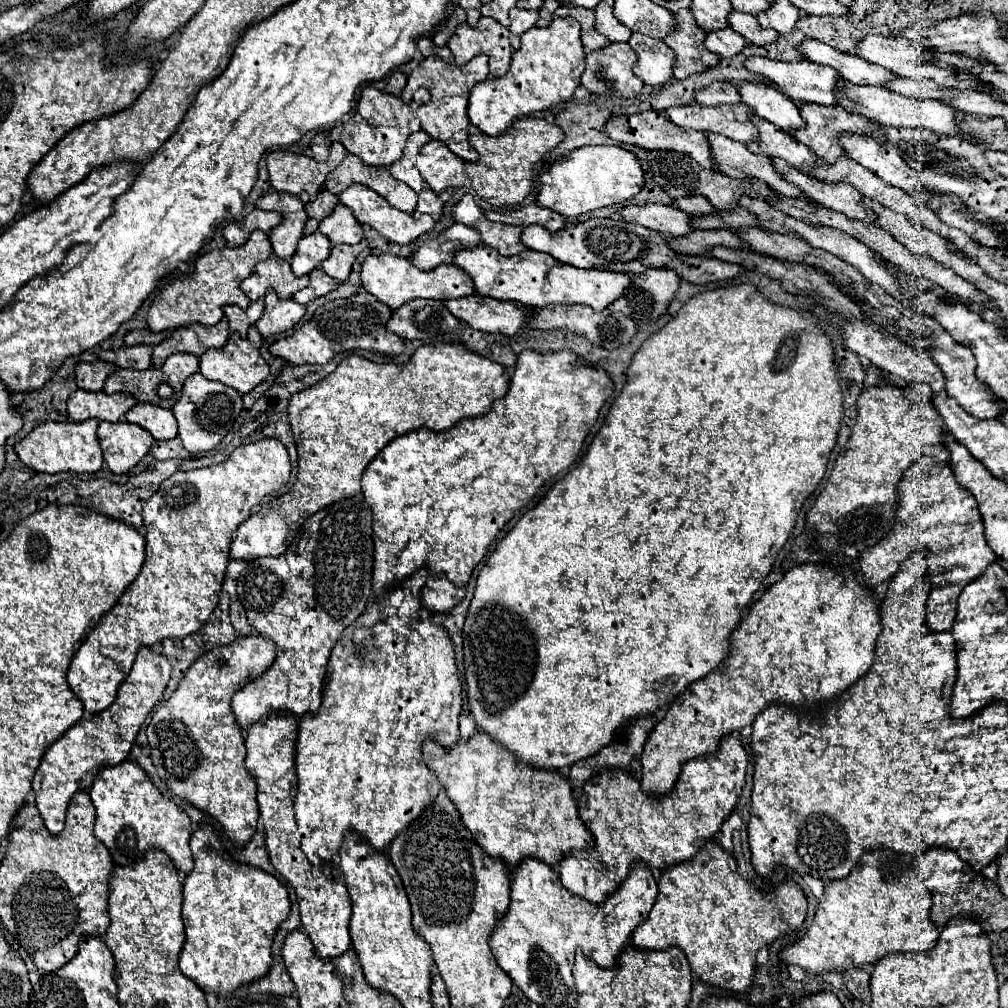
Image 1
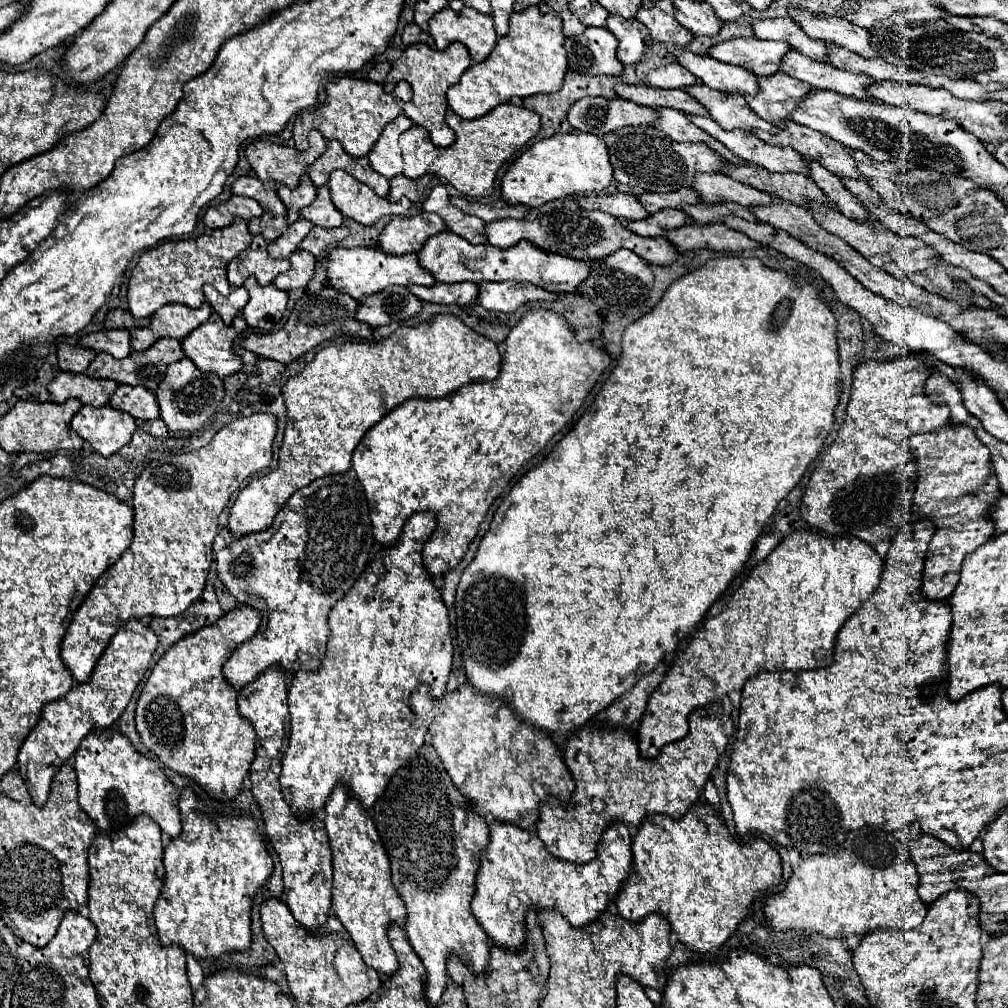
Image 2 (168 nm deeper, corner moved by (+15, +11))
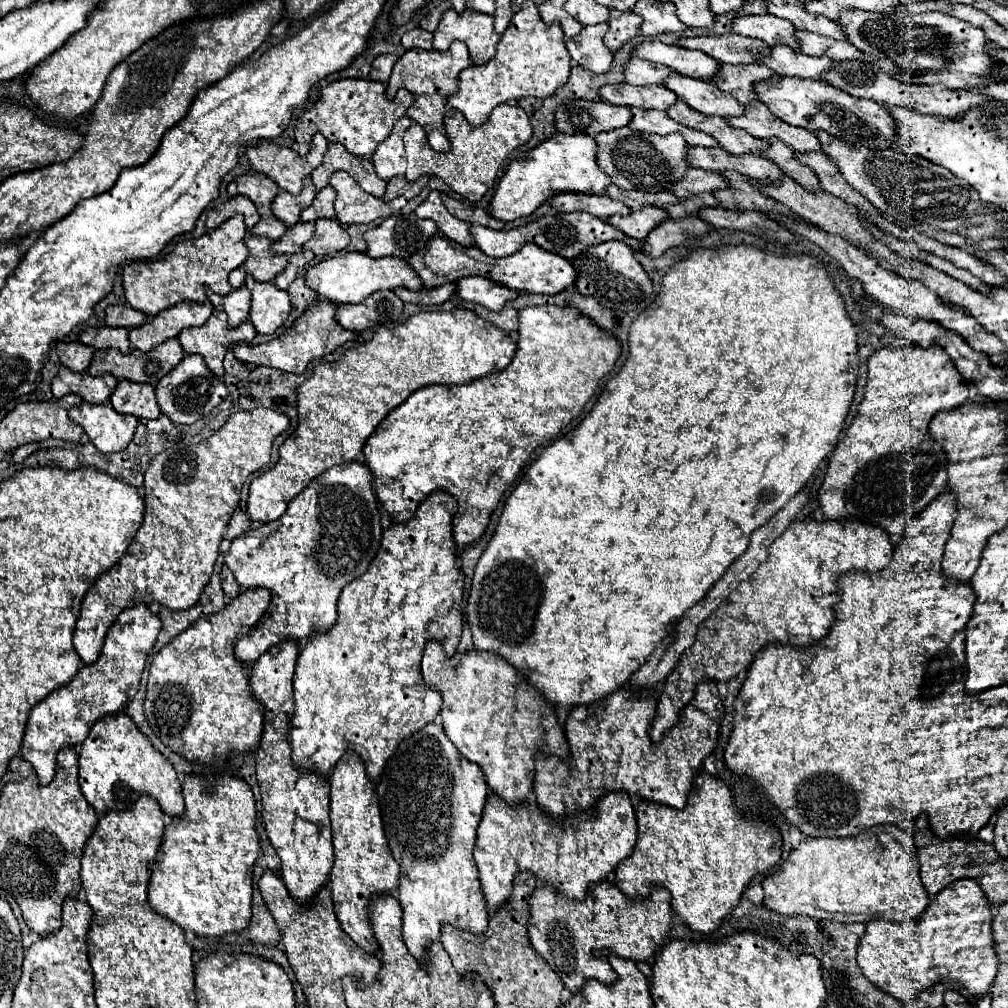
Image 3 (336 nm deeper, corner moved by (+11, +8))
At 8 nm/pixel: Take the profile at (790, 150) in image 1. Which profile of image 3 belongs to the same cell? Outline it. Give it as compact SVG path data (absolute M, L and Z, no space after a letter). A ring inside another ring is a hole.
M670 76L664 82L666 88L676 92L680 100L684 100L690 108L706 114L706 116L720 116L720 118L734 118L744 114L744 106L728 92L722 92L716 84L694 80L690 76Z

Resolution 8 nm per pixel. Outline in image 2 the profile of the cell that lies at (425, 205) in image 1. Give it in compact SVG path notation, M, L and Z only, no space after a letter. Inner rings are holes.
M398 175L394 179L390 179L390 193L388 193L388 199L392 201L400 201L408 189L414 187L414 181L404 177L404 175Z

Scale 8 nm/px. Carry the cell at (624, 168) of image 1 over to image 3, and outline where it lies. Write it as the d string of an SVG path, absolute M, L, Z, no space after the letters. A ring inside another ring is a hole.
M562 134L548 138L528 152L526 158L512 160L506 174L500 178L494 192L490 212L498 220L512 222L520 216L532 214L542 202L550 200L560 192L582 192L582 194L604 194L610 176L598 166L598 144L588 134Z

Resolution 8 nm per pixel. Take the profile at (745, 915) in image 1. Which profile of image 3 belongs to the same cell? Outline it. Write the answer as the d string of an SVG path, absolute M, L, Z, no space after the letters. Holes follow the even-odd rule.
M698 772L694 778L692 792L688 796L684 810L674 810L662 804L640 802L636 806L638 820L638 842L628 860L624 860L616 872L614 882L620 892L630 900L644 900L652 894L654 886L662 886L672 894L672 910L682 918L682 922L692 930L704 936L716 932L722 920L738 906L746 886L756 876L756 872L768 874L780 864L782 838L776 826L766 822L746 820L738 810L734 810L734 798L730 788L706 772Z

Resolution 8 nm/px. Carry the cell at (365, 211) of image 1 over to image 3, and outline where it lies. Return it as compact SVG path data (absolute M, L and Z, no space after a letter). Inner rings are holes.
M334 172L330 186L336 190L334 208L340 224L368 224L392 214L388 202L364 192L346 172Z

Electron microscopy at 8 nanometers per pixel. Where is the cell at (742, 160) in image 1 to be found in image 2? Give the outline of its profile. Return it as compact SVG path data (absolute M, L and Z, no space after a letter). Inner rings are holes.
M660 107L660 109L656 109L656 113L658 113L658 119L654 121L654 127L664 131L672 141L678 141L678 143L698 143L700 141L700 143L706 143L722 159L738 163L738 165L744 163L730 149L720 145L720 141L716 141L706 131L696 127L684 113L680 113L676 109L668 109L668 107Z

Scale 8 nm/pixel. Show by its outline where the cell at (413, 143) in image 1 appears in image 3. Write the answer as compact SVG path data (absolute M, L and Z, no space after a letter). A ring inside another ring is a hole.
M402 116L396 120L390 136L376 148L372 156L372 164L376 174L382 180L390 180L394 176L404 176L406 172L406 154L402 144L402 134L412 126L412 120L408 116Z

